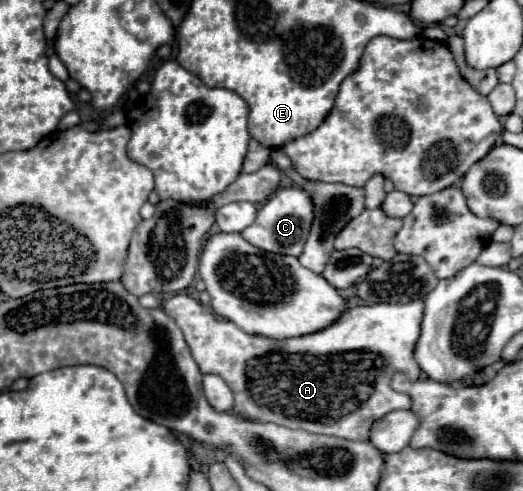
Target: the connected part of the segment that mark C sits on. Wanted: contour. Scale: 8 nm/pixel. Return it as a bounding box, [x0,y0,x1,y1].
[242,187,312,257]

